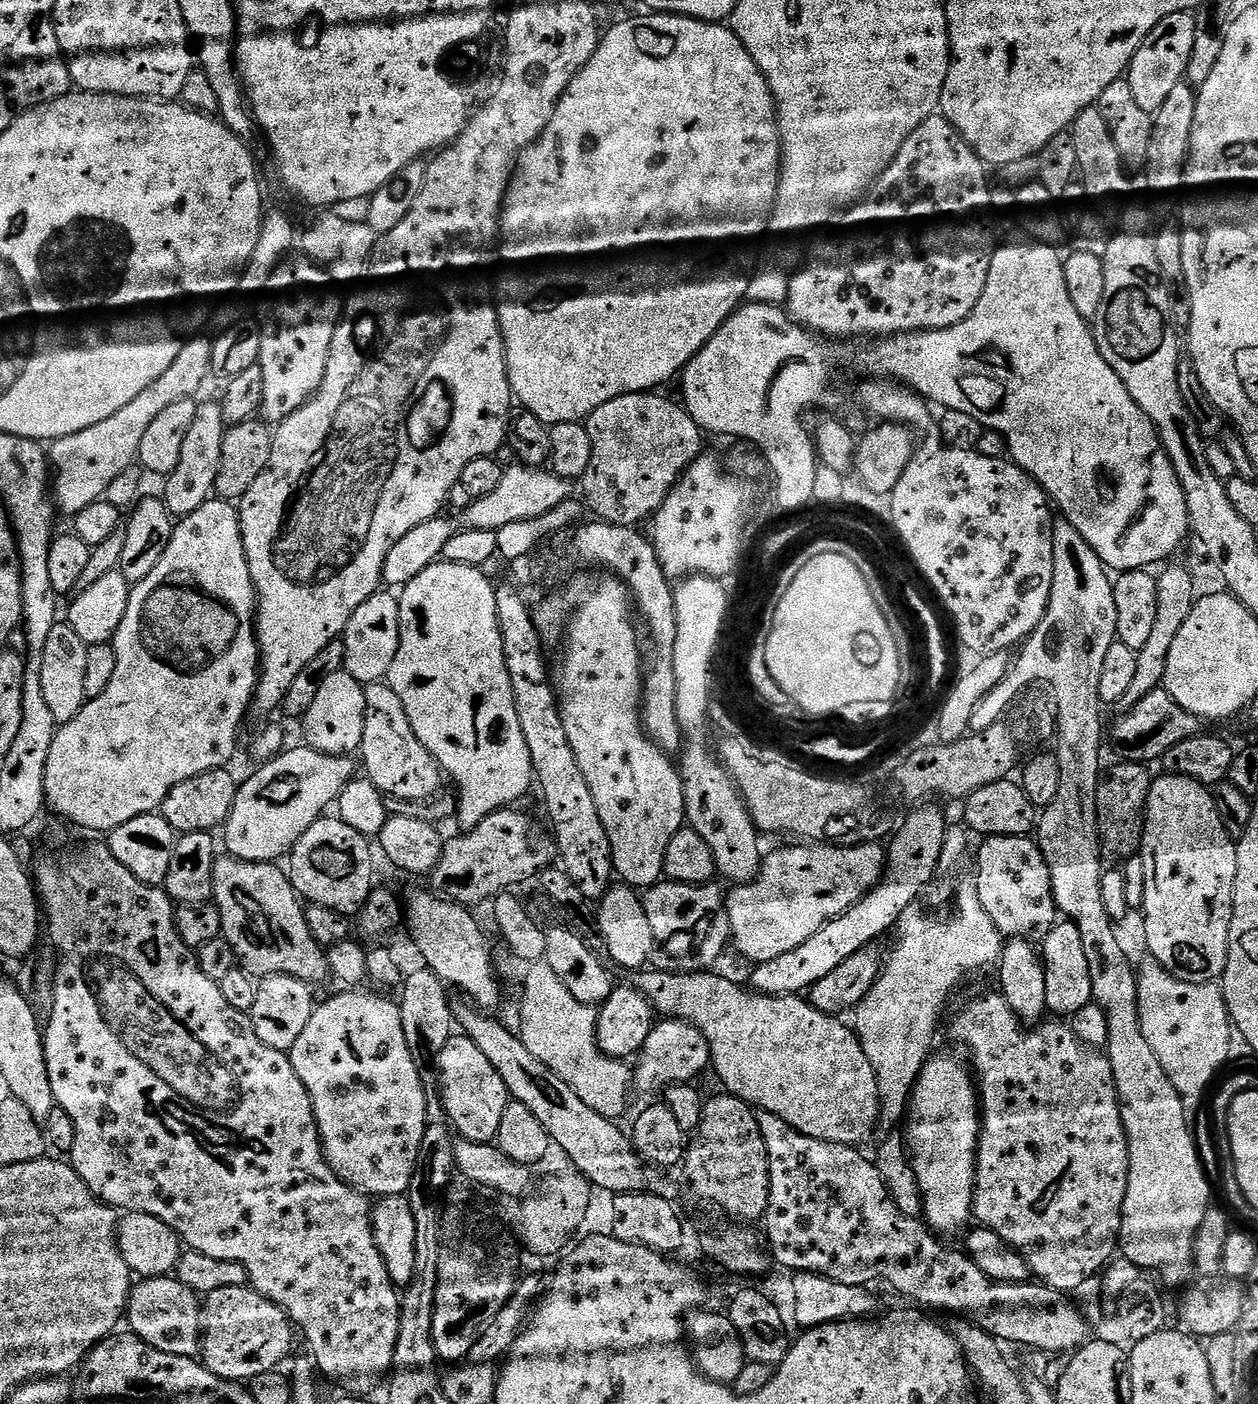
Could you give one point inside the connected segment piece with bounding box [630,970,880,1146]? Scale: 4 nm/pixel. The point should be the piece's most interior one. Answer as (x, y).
(780, 1054)

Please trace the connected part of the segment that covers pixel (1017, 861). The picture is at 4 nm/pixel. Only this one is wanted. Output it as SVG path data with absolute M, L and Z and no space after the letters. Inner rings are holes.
M1031 835L990 836L983 841L976 856L976 881L974 887L982 910L990 914L990 922L1004 938L1042 938L1058 920L1058 909L1054 902L1054 890L1050 882L1048 860L1040 853L1040 845Z

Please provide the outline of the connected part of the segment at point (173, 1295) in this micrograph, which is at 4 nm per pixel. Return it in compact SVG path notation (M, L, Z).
M175 1275L150 1276L133 1283L132 1292L128 1295L126 1324L129 1324L131 1335L142 1338L154 1350L162 1350L162 1354L178 1354L179 1356L199 1357L202 1352L202 1300L197 1292L190 1290Z

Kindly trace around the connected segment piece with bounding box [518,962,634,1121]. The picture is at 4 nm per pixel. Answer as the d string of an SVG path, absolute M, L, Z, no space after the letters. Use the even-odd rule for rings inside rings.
M537 962L527 971L524 976L524 997L520 1000L520 1041L526 1050L530 1050L530 1054L534 1054L534 1058L538 1058L538 1062L550 1066L550 1070L554 1070L554 1074L558 1074L558 1078L562 1078L562 1082L566 1082L566 1086L570 1086L570 1090L574 1090L574 1094L578 1094L578 1098L590 1106L590 1110L602 1114L607 1120L619 1121L620 1115L628 1108L628 1095L634 1092L634 1072L625 1061L602 1054L596 1041L597 1009L593 1005L578 1002L578 998L574 998L574 994L562 986L562 978L558 978L548 964Z

